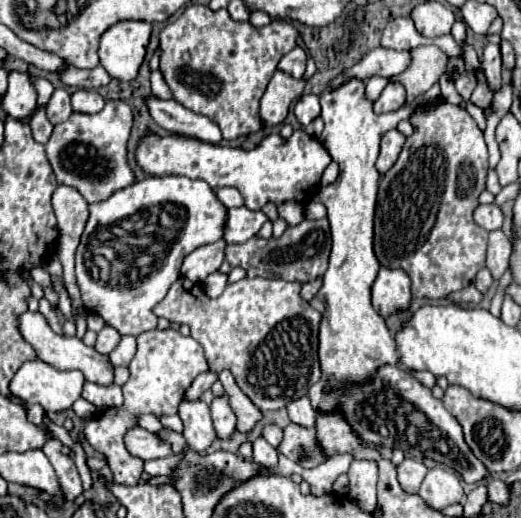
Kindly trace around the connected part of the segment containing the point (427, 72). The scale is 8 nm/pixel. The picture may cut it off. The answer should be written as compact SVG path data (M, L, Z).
M423 46L411 50L411 64L401 74L389 78L407 90L407 104L411 104L419 94L427 92L439 76L445 72L447 54L437 46Z

